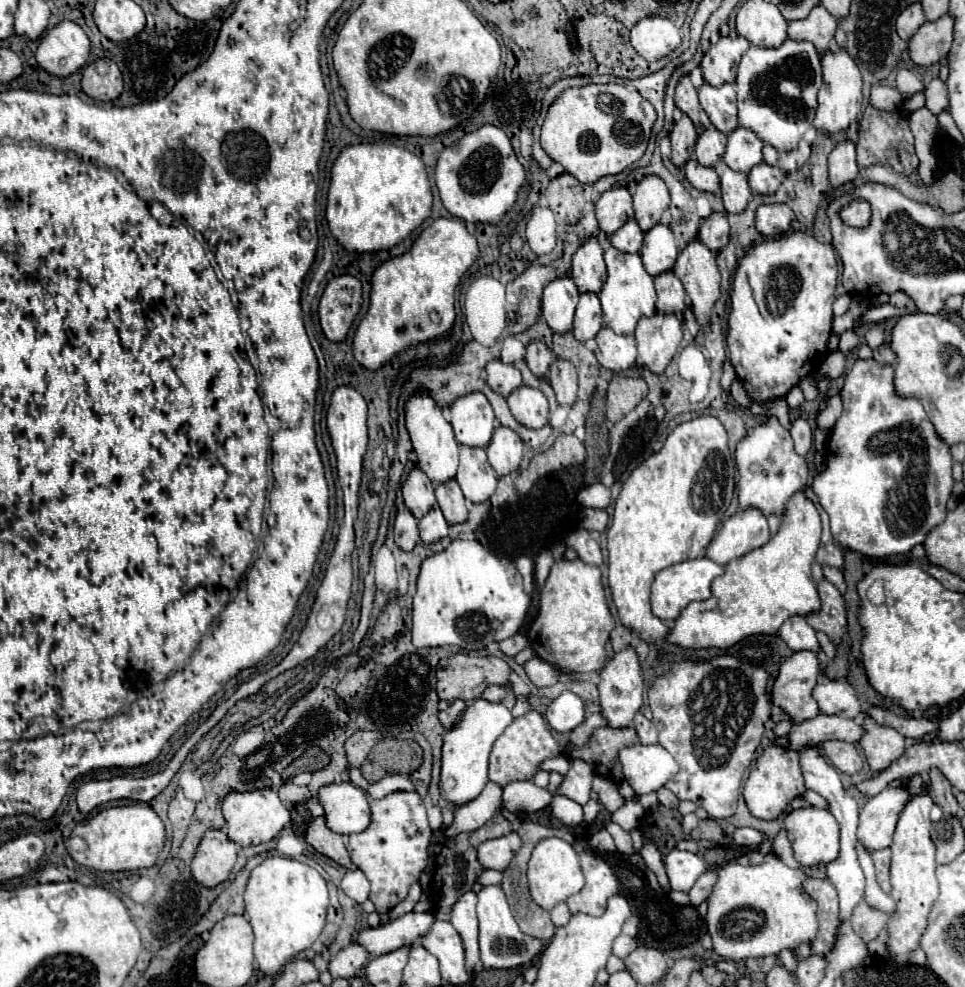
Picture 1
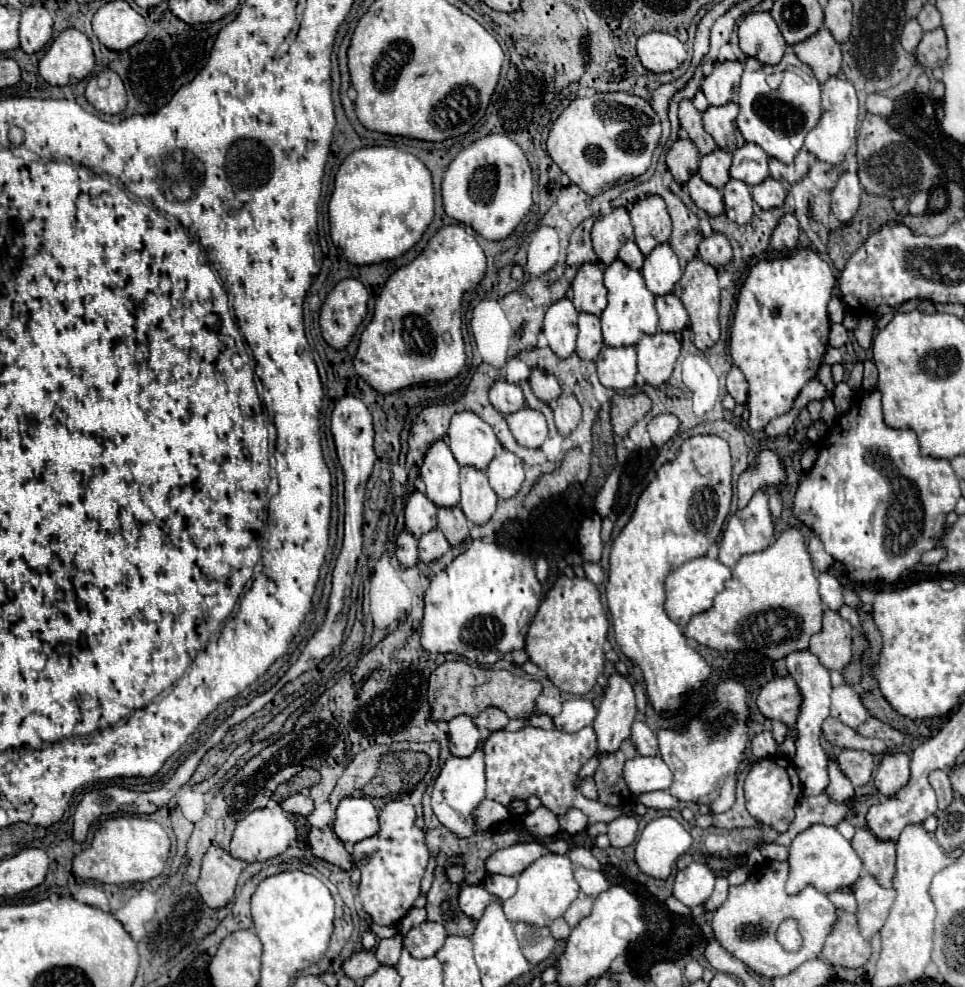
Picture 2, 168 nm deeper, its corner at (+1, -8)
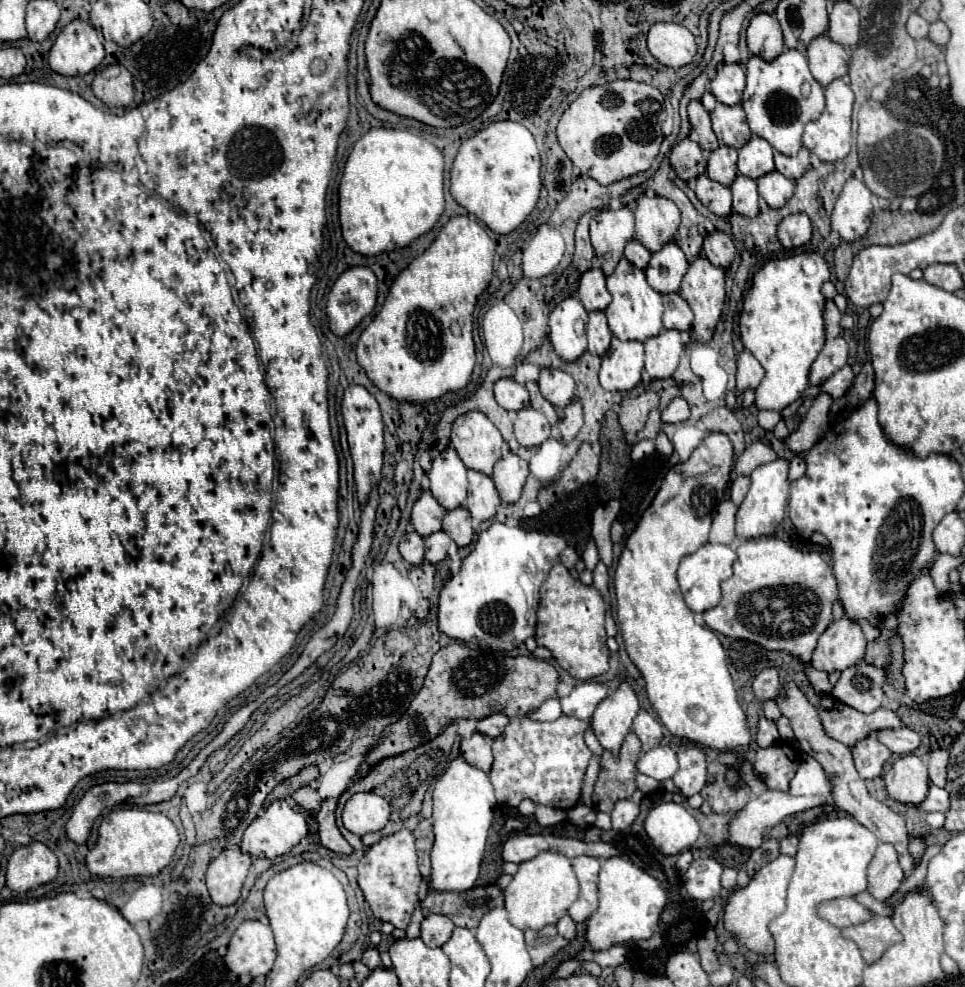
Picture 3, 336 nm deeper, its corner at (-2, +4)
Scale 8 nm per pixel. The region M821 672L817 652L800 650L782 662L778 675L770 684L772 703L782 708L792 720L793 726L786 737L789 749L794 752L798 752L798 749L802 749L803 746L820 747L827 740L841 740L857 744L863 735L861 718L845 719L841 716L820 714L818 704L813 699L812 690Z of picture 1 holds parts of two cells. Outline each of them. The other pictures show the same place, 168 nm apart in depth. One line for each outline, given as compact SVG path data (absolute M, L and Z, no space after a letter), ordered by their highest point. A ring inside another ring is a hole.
M810 650L794 652L782 662L778 675L770 684L770 694L772 703L782 708L788 718L791 718L792 723L798 724L803 720L812 720L819 716L819 707L816 700L813 699L812 690L817 684L821 672L817 652Z
M819 713L819 716L812 720L793 723L786 737L789 749L798 752L803 746L820 747L827 740L857 744L863 732L861 718L845 719L841 716Z

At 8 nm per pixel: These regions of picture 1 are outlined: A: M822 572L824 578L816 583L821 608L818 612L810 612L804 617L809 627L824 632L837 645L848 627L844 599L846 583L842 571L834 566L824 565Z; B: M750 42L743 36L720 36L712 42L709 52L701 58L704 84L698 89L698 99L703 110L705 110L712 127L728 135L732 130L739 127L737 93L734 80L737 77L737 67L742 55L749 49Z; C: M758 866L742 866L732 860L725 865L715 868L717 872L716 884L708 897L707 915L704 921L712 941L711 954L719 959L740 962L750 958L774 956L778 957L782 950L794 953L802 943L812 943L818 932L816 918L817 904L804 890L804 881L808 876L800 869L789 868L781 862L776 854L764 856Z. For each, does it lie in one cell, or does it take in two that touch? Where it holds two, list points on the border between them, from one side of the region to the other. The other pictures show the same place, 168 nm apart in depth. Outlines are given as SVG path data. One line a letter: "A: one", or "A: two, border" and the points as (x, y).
A: two, border (824, 578), (826, 577), (843, 595)
B: two, border (704, 83), (706, 82), (713, 86), (727, 81), (733, 83)
C: one

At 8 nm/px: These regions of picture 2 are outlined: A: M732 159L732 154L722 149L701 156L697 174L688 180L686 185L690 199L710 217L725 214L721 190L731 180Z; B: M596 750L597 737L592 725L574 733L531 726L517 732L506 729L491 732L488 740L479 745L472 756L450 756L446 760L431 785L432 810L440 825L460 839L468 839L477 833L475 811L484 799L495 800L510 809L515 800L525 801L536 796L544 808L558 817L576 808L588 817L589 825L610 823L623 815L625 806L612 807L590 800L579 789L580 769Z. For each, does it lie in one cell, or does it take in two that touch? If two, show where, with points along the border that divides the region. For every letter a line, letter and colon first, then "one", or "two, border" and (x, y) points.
A: two, border (697, 172), (705, 181), (720, 190)
B: two, border (482, 744), (484, 771), (485, 798)

